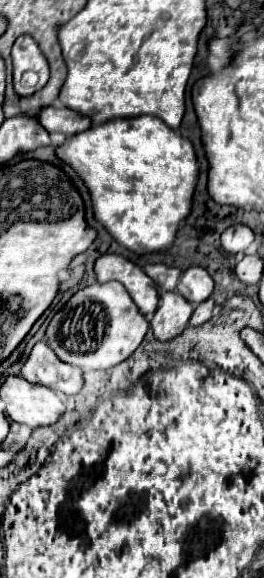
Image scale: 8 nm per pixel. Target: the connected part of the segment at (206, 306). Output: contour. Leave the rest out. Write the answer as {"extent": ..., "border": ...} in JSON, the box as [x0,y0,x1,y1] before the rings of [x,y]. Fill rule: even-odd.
{"extent":[190,297,214,327],"border":[[[212,297],[206,299],[206,301],[202,301],[202,303],[198,303],[196,309],[194,309],[194,313],[192,313],[192,317],[190,317],[190,325],[196,327],[196,325],[206,323],[212,317],[212,309],[214,309],[214,299]]]}

